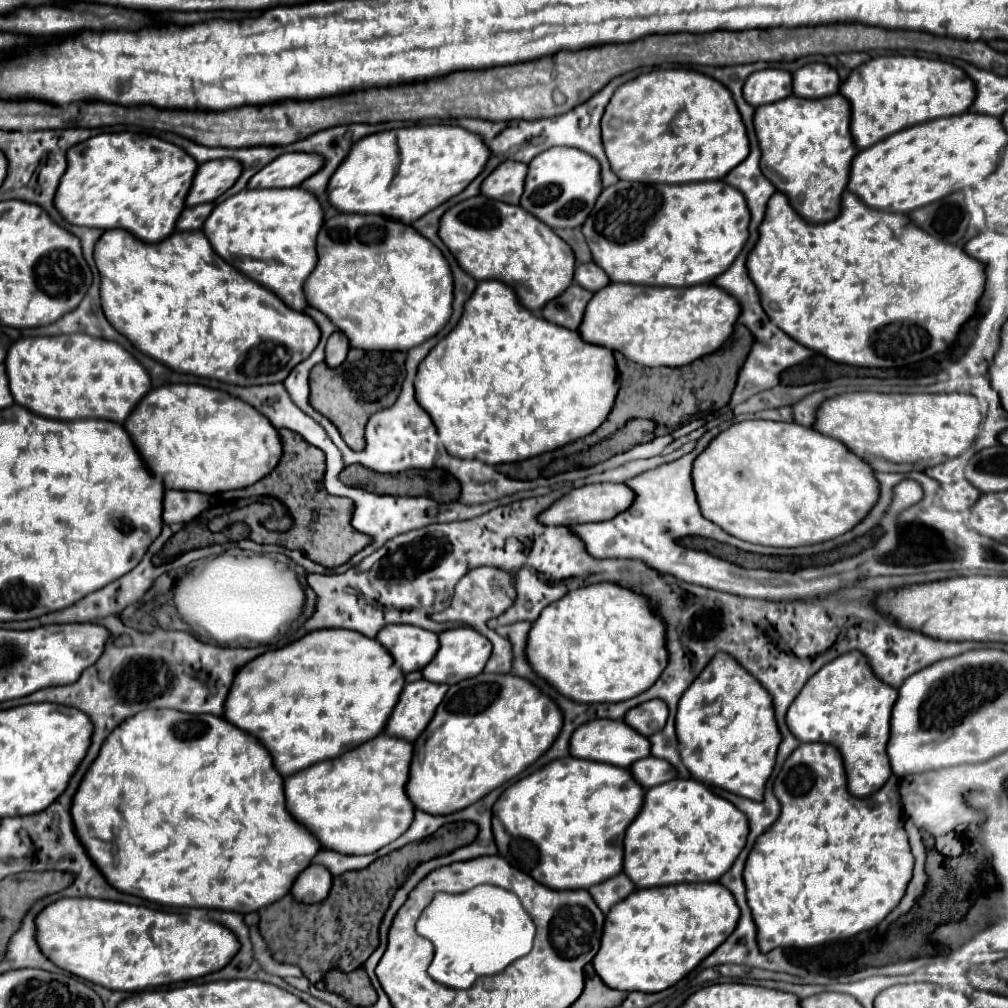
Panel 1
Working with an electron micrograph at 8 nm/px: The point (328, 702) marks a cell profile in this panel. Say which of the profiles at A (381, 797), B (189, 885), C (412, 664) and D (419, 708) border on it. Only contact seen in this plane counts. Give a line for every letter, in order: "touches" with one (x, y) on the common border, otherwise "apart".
A: touches (334, 757)
B: touches (258, 740)
C: touches (391, 655)
D: touches (394, 707)

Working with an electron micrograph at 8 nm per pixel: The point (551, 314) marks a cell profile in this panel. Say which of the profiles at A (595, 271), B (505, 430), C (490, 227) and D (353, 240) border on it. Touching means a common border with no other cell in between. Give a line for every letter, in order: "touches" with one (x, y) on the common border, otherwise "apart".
A: touches (583, 287)
B: touches (557, 324)
C: touches (554, 297)
D: apart

